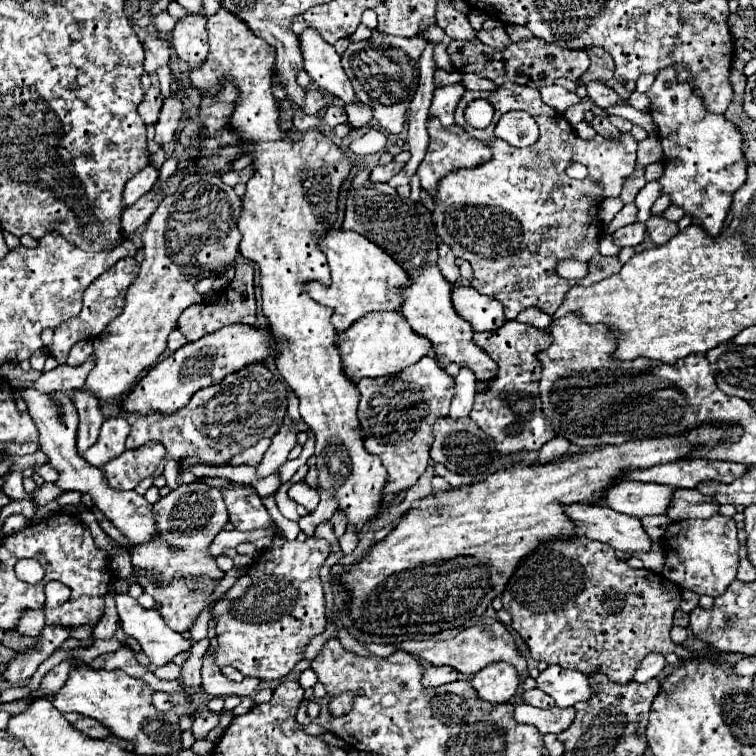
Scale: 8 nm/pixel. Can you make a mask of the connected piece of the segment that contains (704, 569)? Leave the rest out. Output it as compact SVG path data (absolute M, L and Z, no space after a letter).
M712 516L708 520L680 520L668 526L664 534L666 566L664 578L676 582L680 588L694 590L696 594L720 596L726 586L736 578L738 568L738 538L736 522L728 516Z

